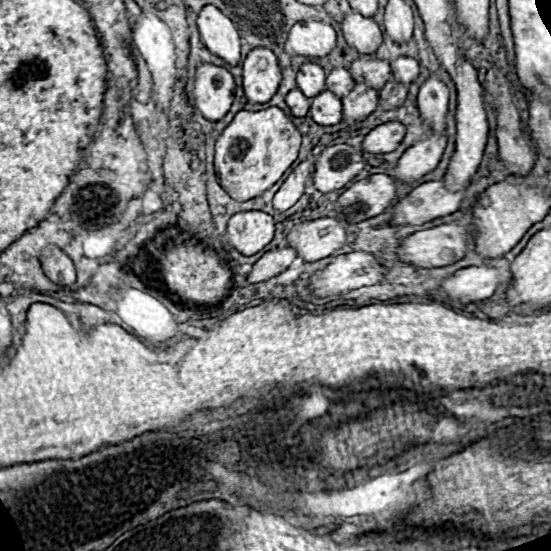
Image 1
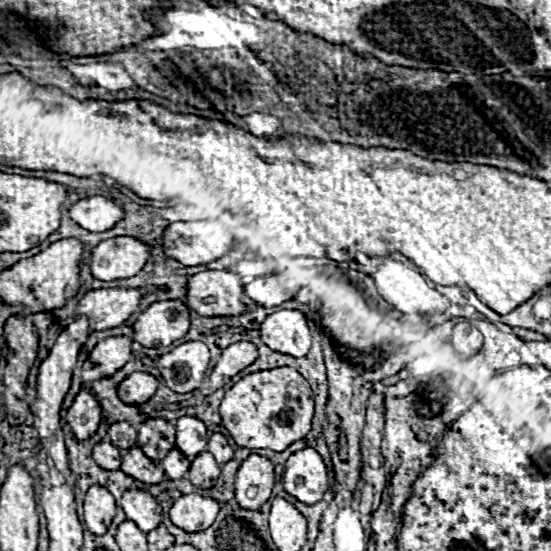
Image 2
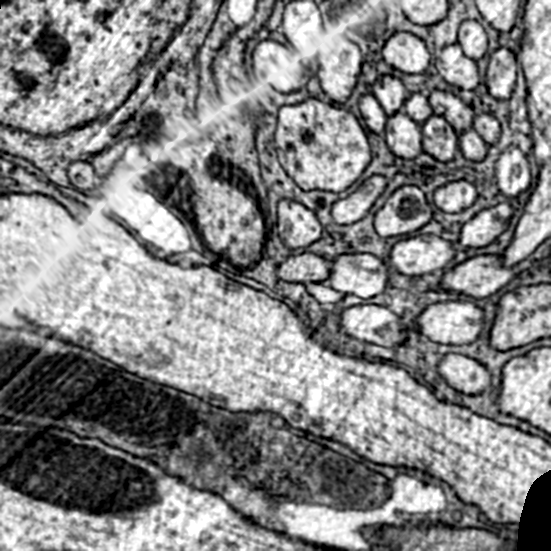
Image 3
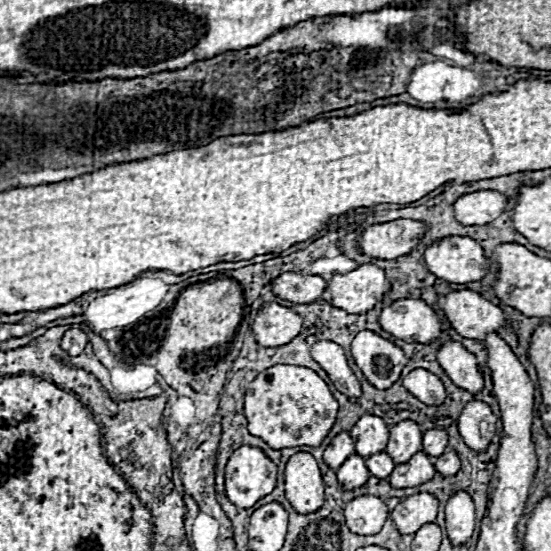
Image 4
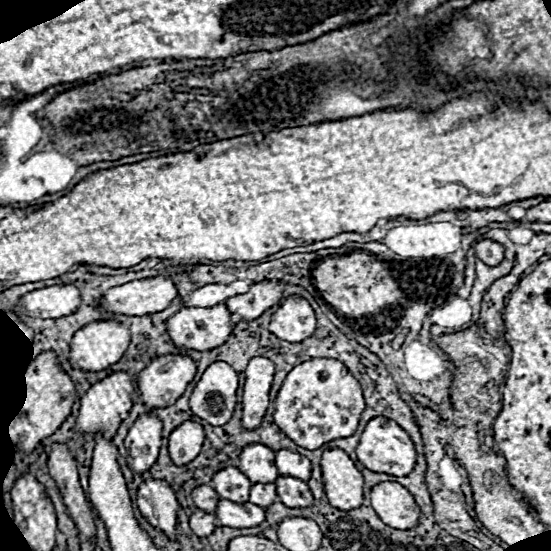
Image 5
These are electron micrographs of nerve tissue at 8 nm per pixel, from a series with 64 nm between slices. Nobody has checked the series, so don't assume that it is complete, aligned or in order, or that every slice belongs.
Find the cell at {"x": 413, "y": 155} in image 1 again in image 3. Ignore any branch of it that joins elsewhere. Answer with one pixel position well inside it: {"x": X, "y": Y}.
{"x": 478, "y": 231}

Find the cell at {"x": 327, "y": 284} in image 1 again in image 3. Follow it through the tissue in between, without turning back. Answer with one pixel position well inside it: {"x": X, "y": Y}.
{"x": 373, "y": 323}

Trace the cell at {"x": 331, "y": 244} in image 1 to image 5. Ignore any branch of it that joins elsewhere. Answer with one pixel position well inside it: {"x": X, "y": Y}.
{"x": 200, "y": 330}

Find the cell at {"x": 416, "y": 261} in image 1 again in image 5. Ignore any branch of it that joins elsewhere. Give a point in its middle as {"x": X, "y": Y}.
{"x": 101, "y": 345}

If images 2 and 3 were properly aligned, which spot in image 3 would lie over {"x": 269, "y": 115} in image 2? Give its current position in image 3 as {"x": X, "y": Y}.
{"x": 259, "y": 427}

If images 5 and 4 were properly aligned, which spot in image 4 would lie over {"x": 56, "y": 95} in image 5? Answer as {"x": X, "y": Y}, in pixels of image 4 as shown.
{"x": 396, "y": 19}

